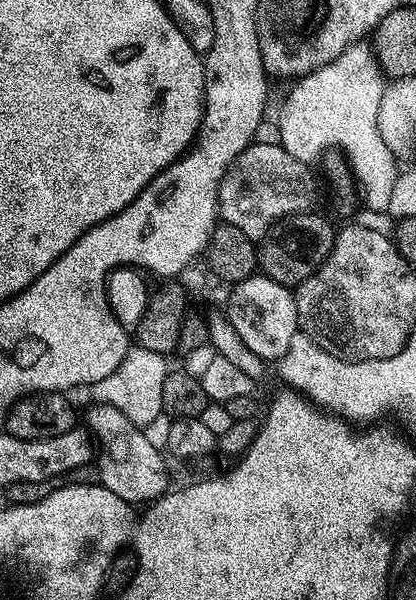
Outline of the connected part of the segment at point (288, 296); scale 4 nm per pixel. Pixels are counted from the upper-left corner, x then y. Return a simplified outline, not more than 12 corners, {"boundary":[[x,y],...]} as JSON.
{"boundary":[[256,274],[225,315],[241,342],[278,362],[300,331],[294,291]]}

